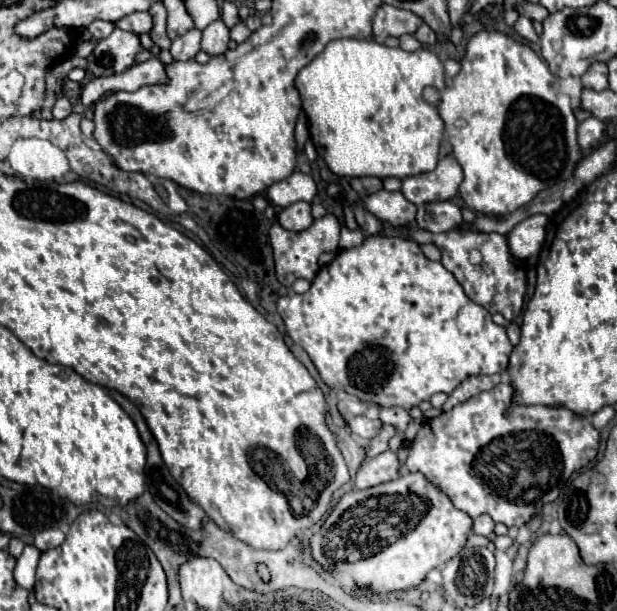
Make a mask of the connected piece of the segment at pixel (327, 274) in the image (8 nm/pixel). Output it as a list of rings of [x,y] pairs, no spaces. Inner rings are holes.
[[[369,236],[369,238],[365,238],[365,242],[361,246],[337,252],[335,260],[319,270],[319,274],[315,276],[311,288],[305,294],[295,294],[293,298],[291,296],[279,298],[277,312],[281,314],[281,318],[285,322],[285,330],[291,336],[291,340],[297,342],[309,354],[311,362],[319,370],[321,380],[331,390],[345,392],[345,394],[351,394],[351,396],[359,398],[361,402],[373,402],[373,404],[379,404],[379,406],[401,406],[401,408],[409,410],[409,408],[417,406],[419,402],[429,400],[437,392],[445,392],[445,394],[453,392],[465,378],[469,378],[473,374],[499,374],[499,372],[503,372],[503,366],[507,366],[509,352],[513,350],[505,328],[497,326],[491,320],[491,314],[485,308],[481,308],[479,304],[475,304],[473,300],[467,298],[467,294],[463,292],[463,288],[459,286],[455,276],[449,270],[445,270],[441,262],[427,260],[423,256],[419,244],[413,242],[413,240],[405,240],[405,238]]]

